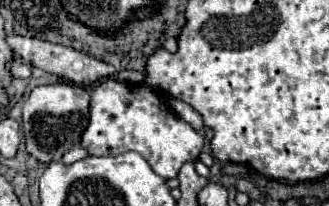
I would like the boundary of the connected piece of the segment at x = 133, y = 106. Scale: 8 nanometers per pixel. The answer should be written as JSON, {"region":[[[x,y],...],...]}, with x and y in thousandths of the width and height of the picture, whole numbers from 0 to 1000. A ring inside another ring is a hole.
{"region":[[[316,383],[280,451],[274,597],[249,655],[249,704],[274,752],[365,752],[413,733],[456,791],[468,840],[498,869],[523,869],[565,782],[602,772],[620,675],[565,587],[535,568],[456,422]]]}

